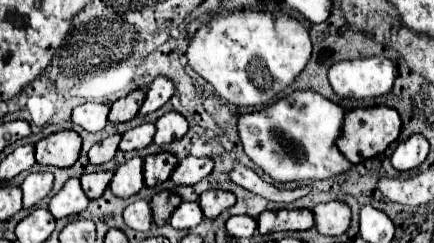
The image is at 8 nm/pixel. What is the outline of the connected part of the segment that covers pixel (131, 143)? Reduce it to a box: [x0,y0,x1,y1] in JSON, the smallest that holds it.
[120,124,154,152]

